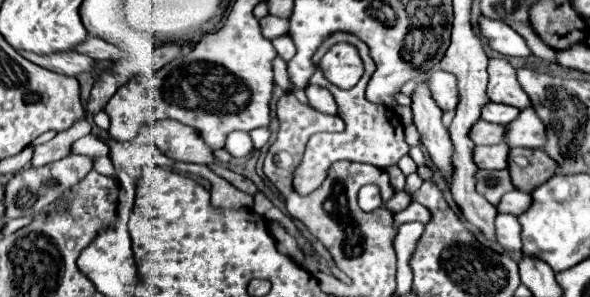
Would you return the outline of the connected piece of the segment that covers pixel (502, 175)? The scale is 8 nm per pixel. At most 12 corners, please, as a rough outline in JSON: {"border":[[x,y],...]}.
{"border":[[478,170],[478,192],[494,206],[514,190],[508,170]]}

